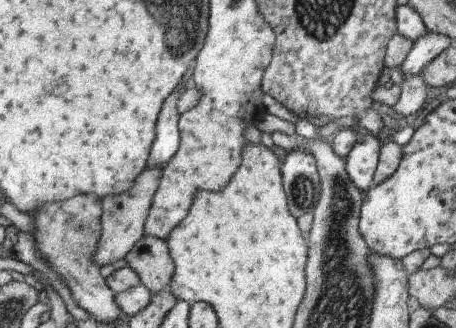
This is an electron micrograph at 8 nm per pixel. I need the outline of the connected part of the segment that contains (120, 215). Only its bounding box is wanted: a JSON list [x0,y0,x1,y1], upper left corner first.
[92,166,162,267]

